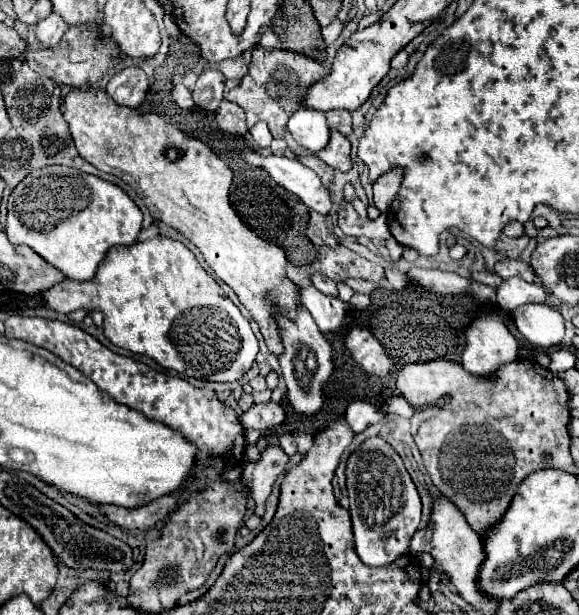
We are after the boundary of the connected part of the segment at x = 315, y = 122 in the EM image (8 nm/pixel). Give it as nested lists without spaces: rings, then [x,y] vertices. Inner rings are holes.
[[[299,108],[287,122],[287,130],[291,136],[309,152],[319,152],[329,142],[329,126],[325,120],[325,112]]]

